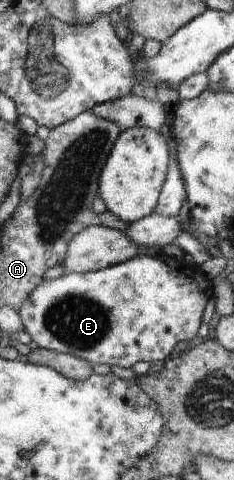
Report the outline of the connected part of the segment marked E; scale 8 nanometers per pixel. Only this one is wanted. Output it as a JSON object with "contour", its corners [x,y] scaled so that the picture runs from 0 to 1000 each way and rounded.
{"contour":[[[598,531],[517,550],[496,550],[406,567],[355,571],[291,567],[226,583],[179,583],[179,590],[145,606],[124,610],[124,617],[107,623],[90,640],[73,644],[73,650],[94,667],[94,677],[103,677],[98,688],[128,698],[132,710],[145,710],[162,719],[162,725],[197,725],[201,729],[231,729],[248,735],[316,738],[325,744],[402,754],[406,758],[444,756],[444,760],[509,760],[526,767],[564,767],[577,756],[598,756],[598,752],[650,756],[650,752],[709,748],[735,735],[735,727],[752,723],[752,715],[799,710],[825,717],[842,710],[838,690],[855,681],[863,648],[872,648],[872,635],[889,631],[889,606],[897,602],[906,602],[897,581],[846,556],[829,556],[829,548],[821,548],[821,556],[786,556],[786,550],[769,552],[761,540],[735,540],[735,533],[726,533],[726,548],[718,548],[705,533],[692,531],[675,535]]]}

